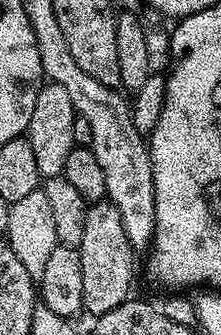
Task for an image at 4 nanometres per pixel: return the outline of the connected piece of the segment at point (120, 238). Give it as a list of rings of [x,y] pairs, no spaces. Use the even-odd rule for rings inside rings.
[[[105,198],[96,204],[88,205],[86,226],[82,230],[82,242],[79,246],[80,261],[82,262],[82,294],[84,295],[84,312],[95,318],[114,310],[122,301],[129,299],[132,288],[132,256],[134,250],[126,238],[126,226],[122,226],[122,214],[118,214],[118,206]]]

